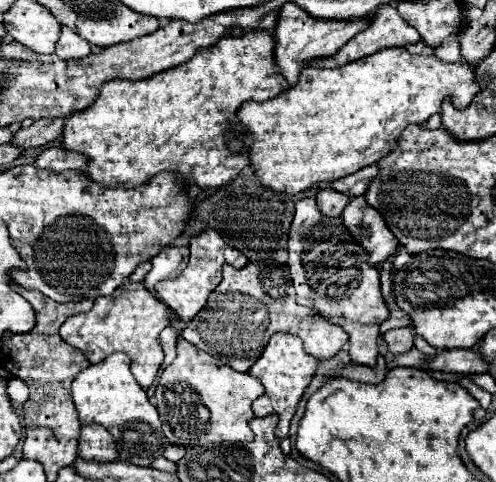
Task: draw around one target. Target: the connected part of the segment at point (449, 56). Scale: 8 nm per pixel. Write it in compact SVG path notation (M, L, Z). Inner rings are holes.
M457 37L447 39L439 49L435 49L435 57L441 59L441 61L449 61L449 63L459 61L459 59L461 59L461 53L459 53L459 39L457 39Z

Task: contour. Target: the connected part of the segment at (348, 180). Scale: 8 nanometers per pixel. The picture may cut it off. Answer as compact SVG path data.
M367 165L365 169L359 169L359 173L353 173L353 175L347 175L339 181L333 181L331 187L341 191L341 193L347 193L347 195L363 195L363 191L367 189L367 185L371 183L371 177L375 177L379 173L379 165Z

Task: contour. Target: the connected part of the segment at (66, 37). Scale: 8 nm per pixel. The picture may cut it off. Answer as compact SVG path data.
M63 27L61 29L61 37L59 37L57 49L55 49L57 57L79 59L79 57L89 55L89 51L91 51L91 45L87 41L83 41L83 37L79 33L75 33L69 27Z

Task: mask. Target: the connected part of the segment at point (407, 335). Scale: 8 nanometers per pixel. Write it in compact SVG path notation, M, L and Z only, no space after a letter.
M401 327L401 329L393 329L385 333L385 343L389 351L395 355L407 353L409 349L413 349L413 339L415 339L415 333L411 327Z

